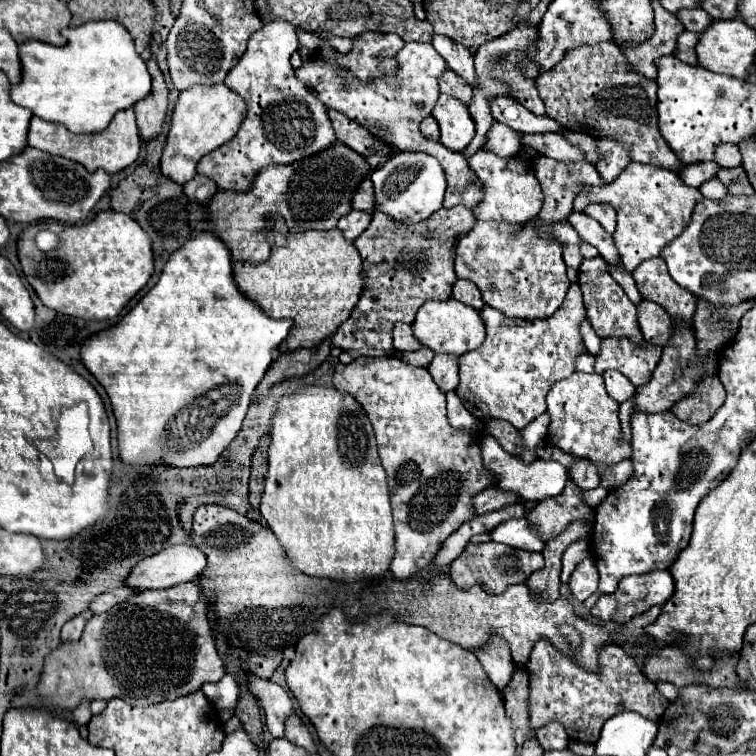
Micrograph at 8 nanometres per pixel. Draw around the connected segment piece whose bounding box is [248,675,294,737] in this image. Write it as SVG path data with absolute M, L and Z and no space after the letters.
M258 675L248 677L248 689L258 699L258 703L264 707L264 713L268 715L268 719L266 719L268 731L276 737L282 737L284 721L294 711L294 705L292 705L292 699L288 697L288 693L280 685L272 683L268 679L262 679Z

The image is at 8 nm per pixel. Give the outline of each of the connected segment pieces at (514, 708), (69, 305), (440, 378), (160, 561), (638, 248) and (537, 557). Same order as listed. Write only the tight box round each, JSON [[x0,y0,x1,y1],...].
[[502,667,530,747],[18,211,154,321],[428,353,458,391],[124,545,206,591],[574,163,702,271],[450,541,544,595]]

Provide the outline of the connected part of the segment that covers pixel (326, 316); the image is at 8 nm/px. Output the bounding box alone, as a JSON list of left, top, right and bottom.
[234,229,362,353]

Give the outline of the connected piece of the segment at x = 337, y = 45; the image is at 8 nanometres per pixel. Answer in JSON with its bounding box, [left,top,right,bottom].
[322,37,354,53]

